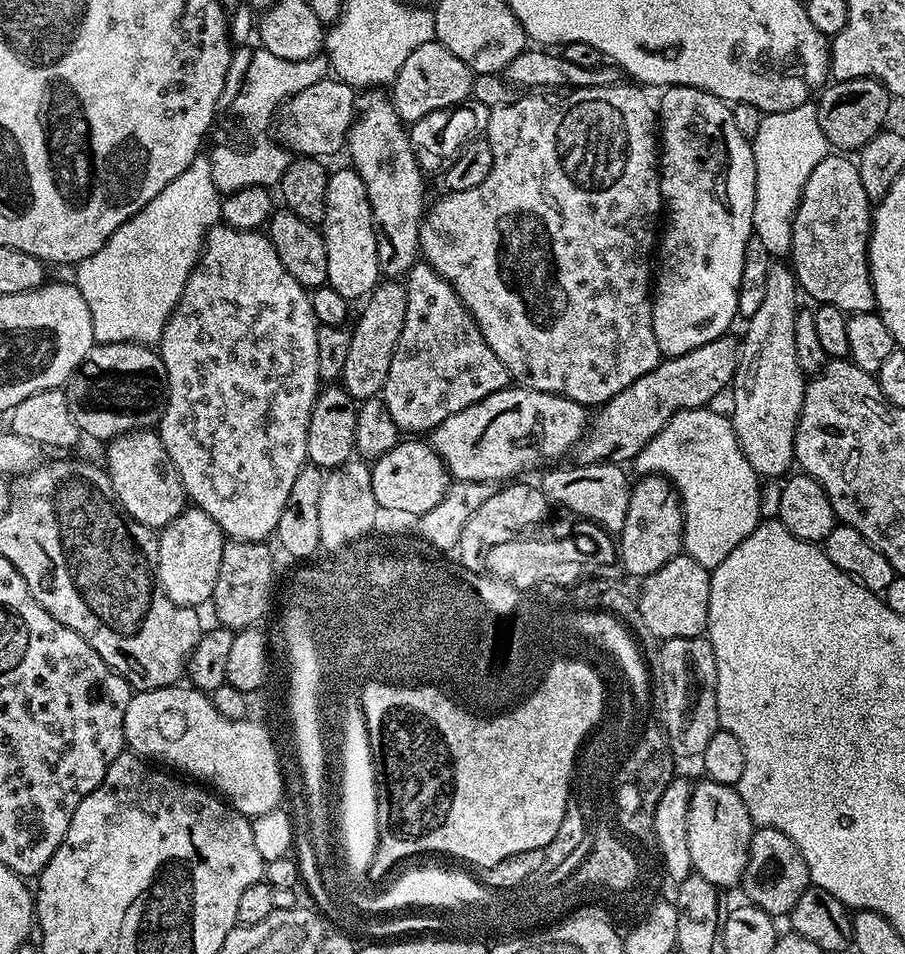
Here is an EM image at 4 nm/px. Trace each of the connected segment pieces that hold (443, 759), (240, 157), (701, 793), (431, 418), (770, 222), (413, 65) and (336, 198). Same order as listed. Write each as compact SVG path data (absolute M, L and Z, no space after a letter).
M554 666L554 675L549 685L524 708L514 710L512 716L498 718L493 725L483 722L470 722L468 718L456 712L456 708L448 705L448 700L435 696L432 692L422 690L385 690L377 686L375 690L366 693L366 708L362 708L365 716L366 730L369 732L369 744L372 755L378 761L378 772L382 777L382 791L379 793L379 844L376 857L384 860L386 870L396 856L405 854L435 854L448 848L448 852L460 852L460 856L468 856L468 860L480 860L480 864L492 864L500 860L500 856L507 859L512 855L522 854L524 851L538 851L545 849L554 842L558 834L558 826L562 826L562 818L569 815L568 795L574 792L574 773L577 771L577 756L584 745L584 741L596 724L600 723L600 684L594 682L594 677L589 672L574 666Z
M255 49L245 72L244 80L234 98L234 112L240 118L240 126L248 135L248 148L244 146L222 146L212 160L211 174L216 189L221 195L228 195L245 189L246 186L279 185L291 155L280 142L270 136L270 124L274 122L279 108L296 93L300 93L315 82L327 79L330 69L327 55L321 54L302 62L290 62L277 58L270 51Z
M707 778L693 783L687 837L695 875L706 878L717 890L732 888L735 884L737 887L744 878L753 831L750 810L746 810L746 802L742 802L733 785Z
M417 262L408 271L406 287L406 318L398 346L394 346L394 358L390 358L382 399L401 433L428 434L446 422L450 414L458 414L458 410L466 410L466 406L474 406L474 402L482 402L482 398L490 398L490 394L509 387L510 377L498 354L486 346L486 338L482 338L476 319L468 313L450 282L443 280L427 262Z
M815 103L794 106L790 110L764 115L758 134L751 137L756 167L756 197L752 230L766 246L769 256L784 258L792 250L792 219L800 205L806 178L814 174L814 166L830 155L830 145L818 122Z
M431 40L426 42L426 46L418 46L418 50L414 50L414 54L402 62L402 70L398 70L396 79L390 85L390 99L401 121L411 126L418 122L418 118L426 118L426 114L434 110L465 103L471 97L473 79L473 72L466 62L462 62L462 58L454 58L446 46Z
M351 166L340 168L329 175L322 231L326 242L327 287L338 290L338 294L342 294L342 298L349 302L363 301L371 296L382 280L378 266L376 223L372 221L366 182L362 182Z

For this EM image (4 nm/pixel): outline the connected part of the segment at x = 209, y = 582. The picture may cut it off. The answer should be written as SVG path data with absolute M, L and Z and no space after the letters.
M185 507L165 528L159 529L157 578L164 593L183 608L199 609L200 604L208 604L214 594L214 586L222 565L225 534L202 509Z

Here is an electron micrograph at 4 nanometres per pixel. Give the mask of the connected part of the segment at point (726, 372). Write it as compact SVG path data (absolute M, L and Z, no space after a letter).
M732 334L720 336L698 350L681 356L661 359L650 374L638 378L626 390L614 394L612 400L599 405L591 417L584 439L576 445L576 464L618 464L635 461L646 442L657 436L676 412L691 408L707 408L720 391L727 389L735 378L739 364L740 344Z

